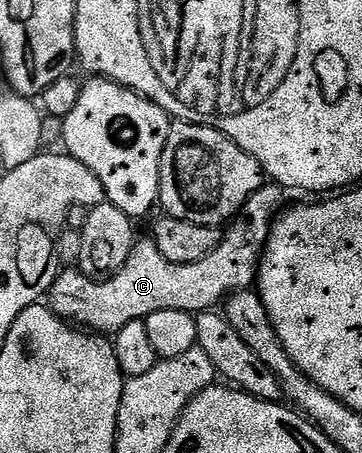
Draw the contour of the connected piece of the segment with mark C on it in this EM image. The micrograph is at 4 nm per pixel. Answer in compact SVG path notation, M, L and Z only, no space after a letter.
M275 184L260 186L258 192L254 192L254 196L250 196L250 200L246 200L243 210L236 215L231 225L223 231L220 246L214 248L214 252L210 252L194 264L174 264L170 260L166 260L166 256L162 256L162 252L158 252L155 242L140 240L133 246L124 267L118 273L103 280L88 278L79 268L64 268L64 271L61 269L52 282L51 290L46 295L47 301L59 318L63 318L77 327L99 332L104 336L115 335L116 331L126 324L139 322L154 312L185 310L188 314L196 314L219 307L229 294L247 291L255 283L260 269L260 255L263 254L264 246L268 242L272 223L276 221L286 206L284 194L286 195L285 187Z

